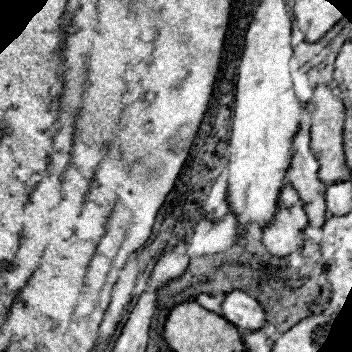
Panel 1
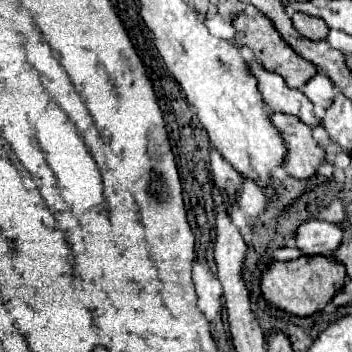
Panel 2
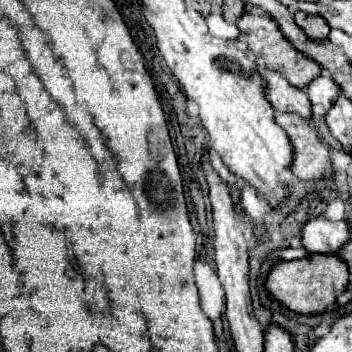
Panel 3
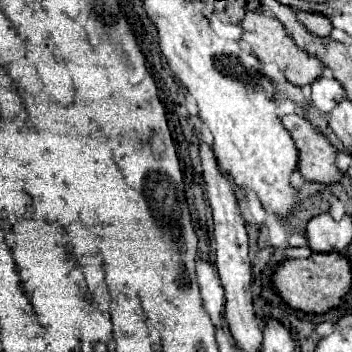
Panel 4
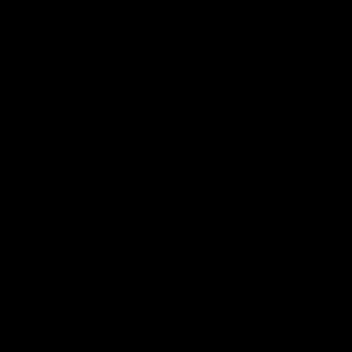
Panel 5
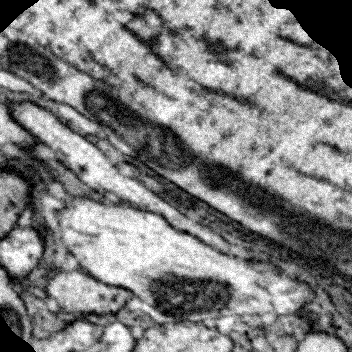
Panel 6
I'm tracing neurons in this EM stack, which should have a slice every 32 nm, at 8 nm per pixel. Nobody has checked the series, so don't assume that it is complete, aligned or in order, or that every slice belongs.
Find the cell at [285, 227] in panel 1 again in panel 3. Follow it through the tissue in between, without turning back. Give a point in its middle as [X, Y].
[311, 158]

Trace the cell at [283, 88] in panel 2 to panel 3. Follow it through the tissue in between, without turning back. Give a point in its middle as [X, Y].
[278, 92]

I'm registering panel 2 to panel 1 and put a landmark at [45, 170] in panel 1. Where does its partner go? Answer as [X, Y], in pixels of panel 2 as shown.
[70, 254]

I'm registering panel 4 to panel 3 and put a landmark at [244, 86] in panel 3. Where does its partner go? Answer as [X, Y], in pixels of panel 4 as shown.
[244, 86]

